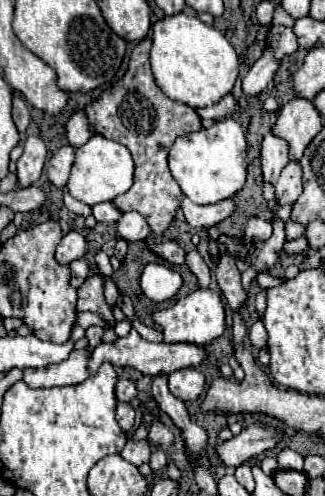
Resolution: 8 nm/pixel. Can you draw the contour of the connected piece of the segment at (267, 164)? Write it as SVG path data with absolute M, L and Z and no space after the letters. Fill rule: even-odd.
M267 133L261 147L261 167L263 179L269 183L277 183L283 167L289 163L289 147L285 139L279 139L273 133Z

